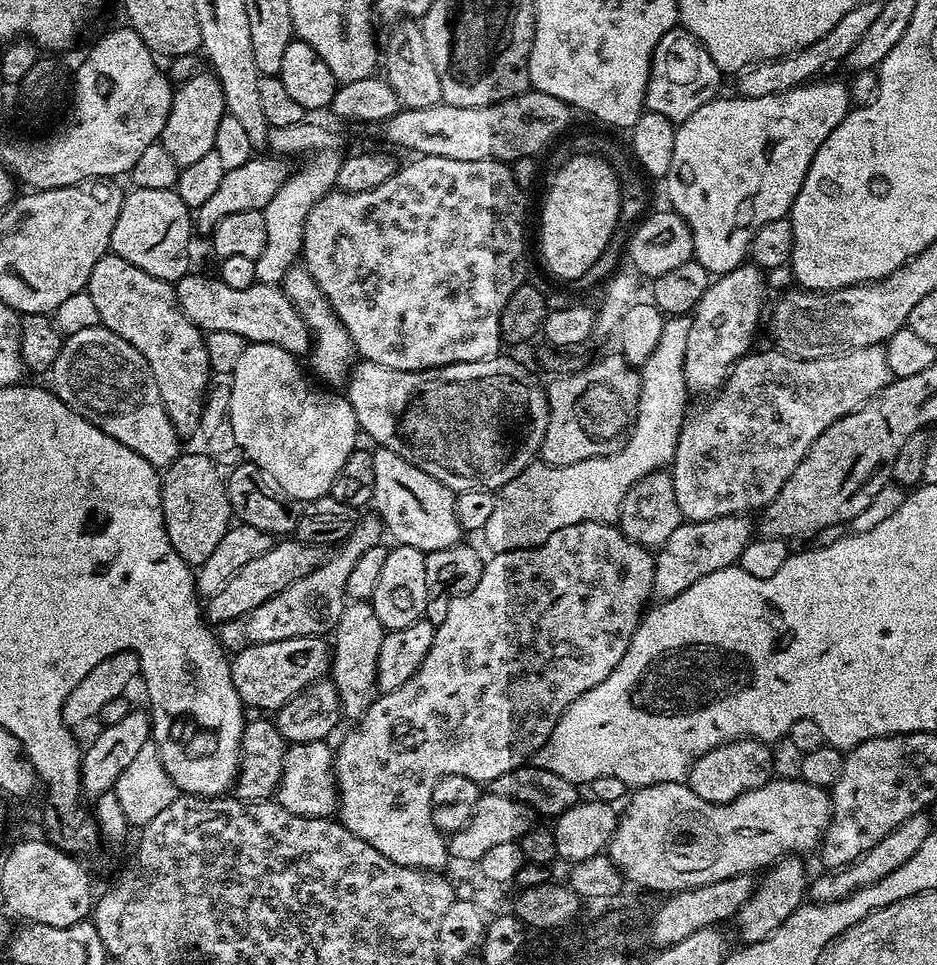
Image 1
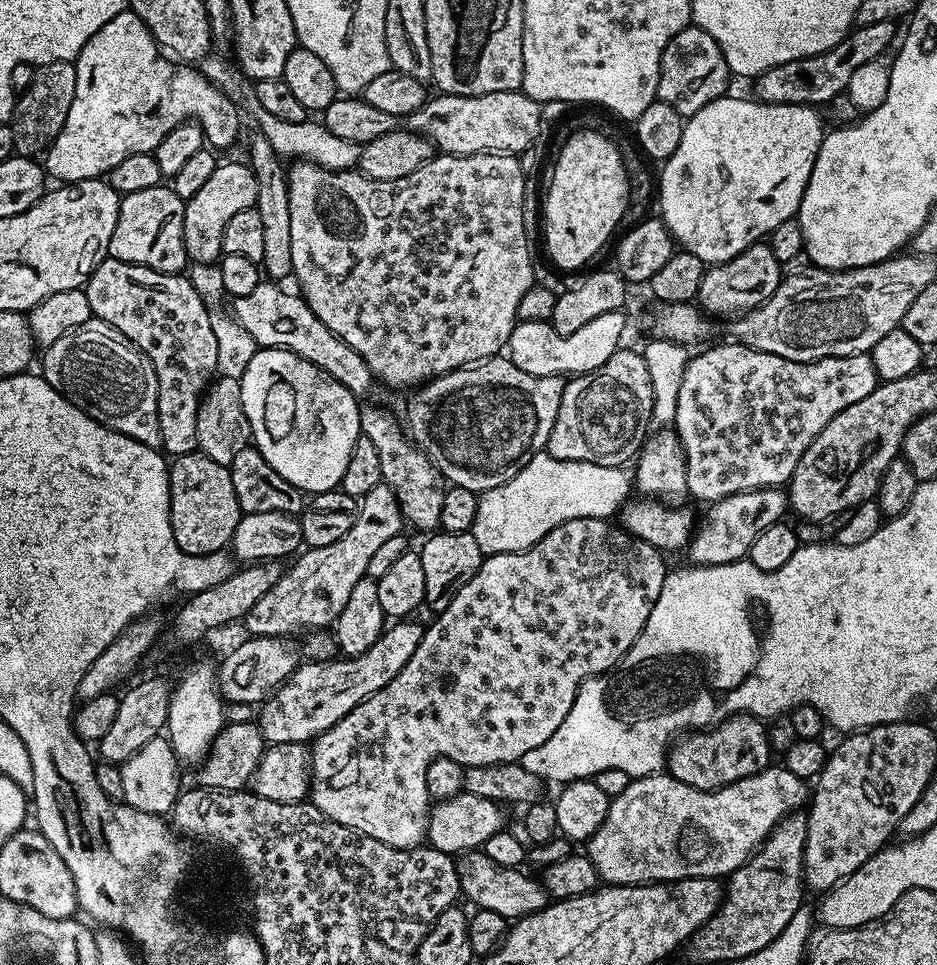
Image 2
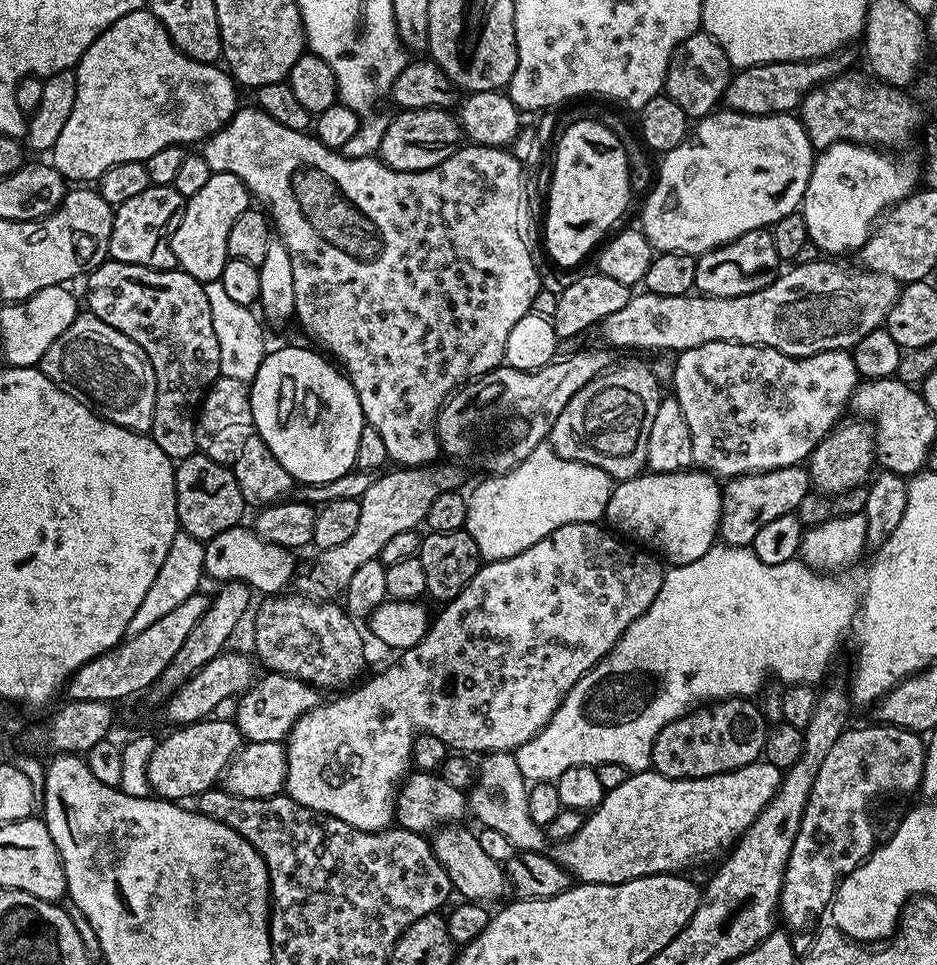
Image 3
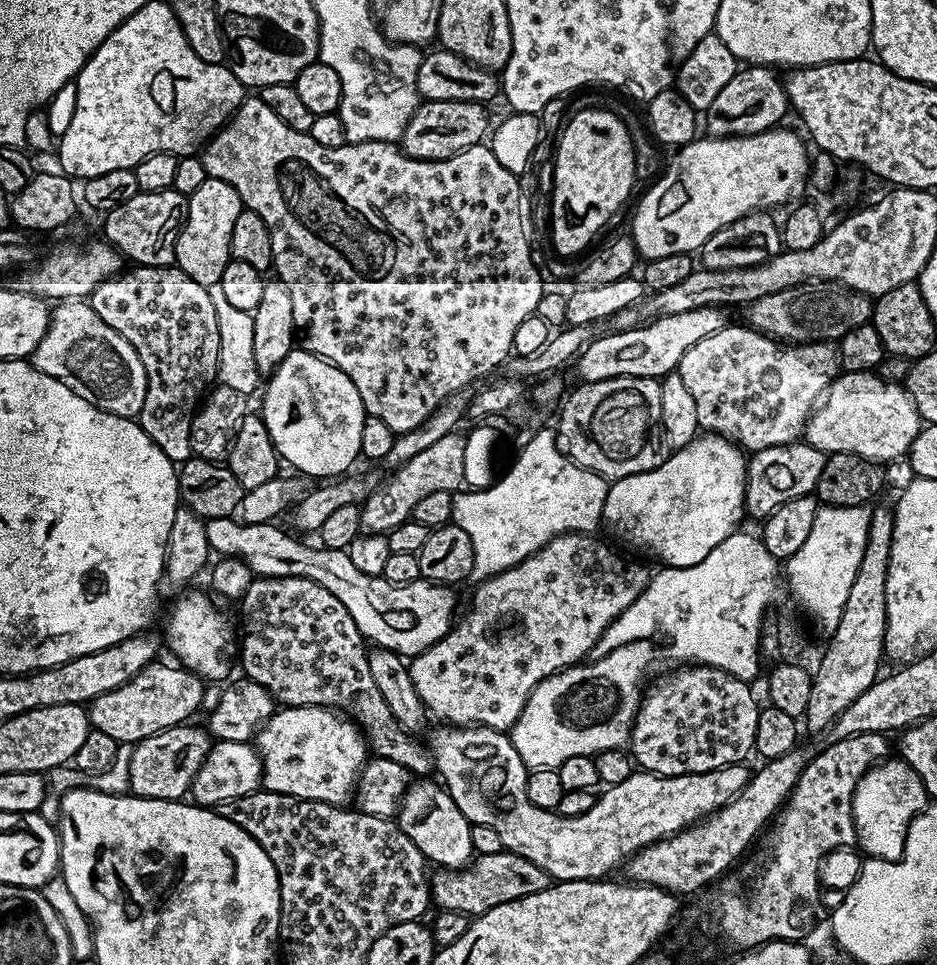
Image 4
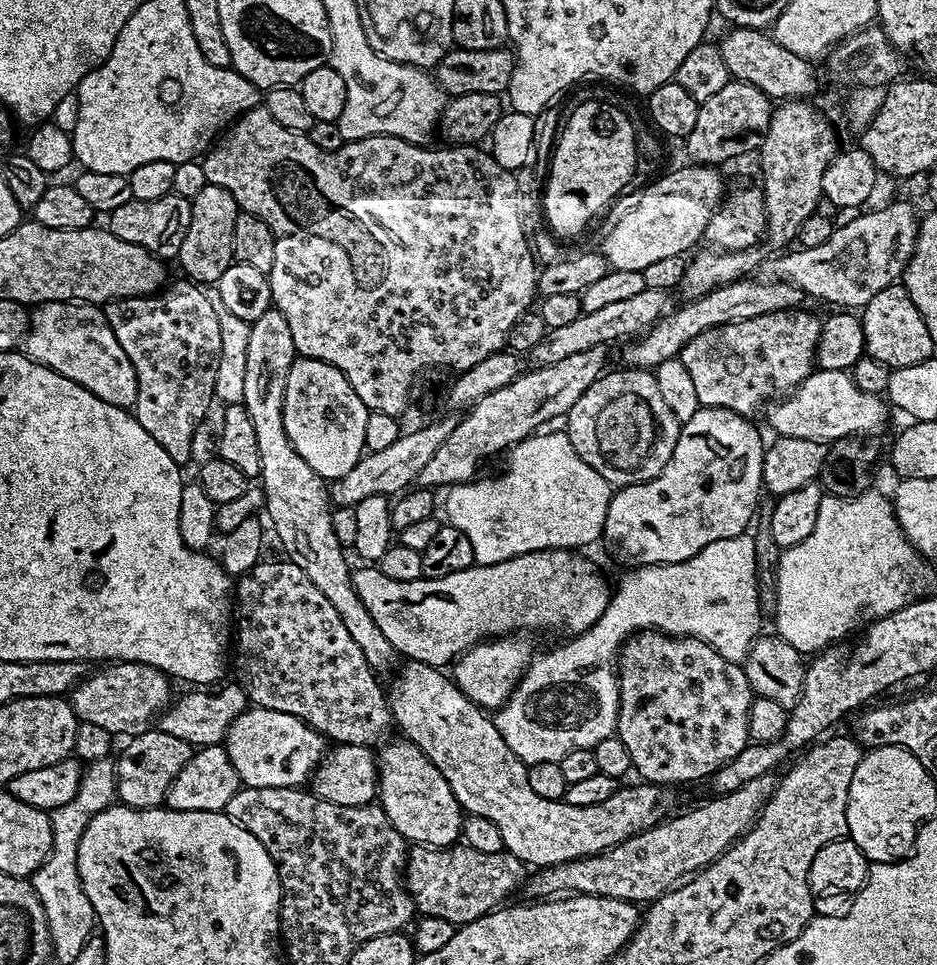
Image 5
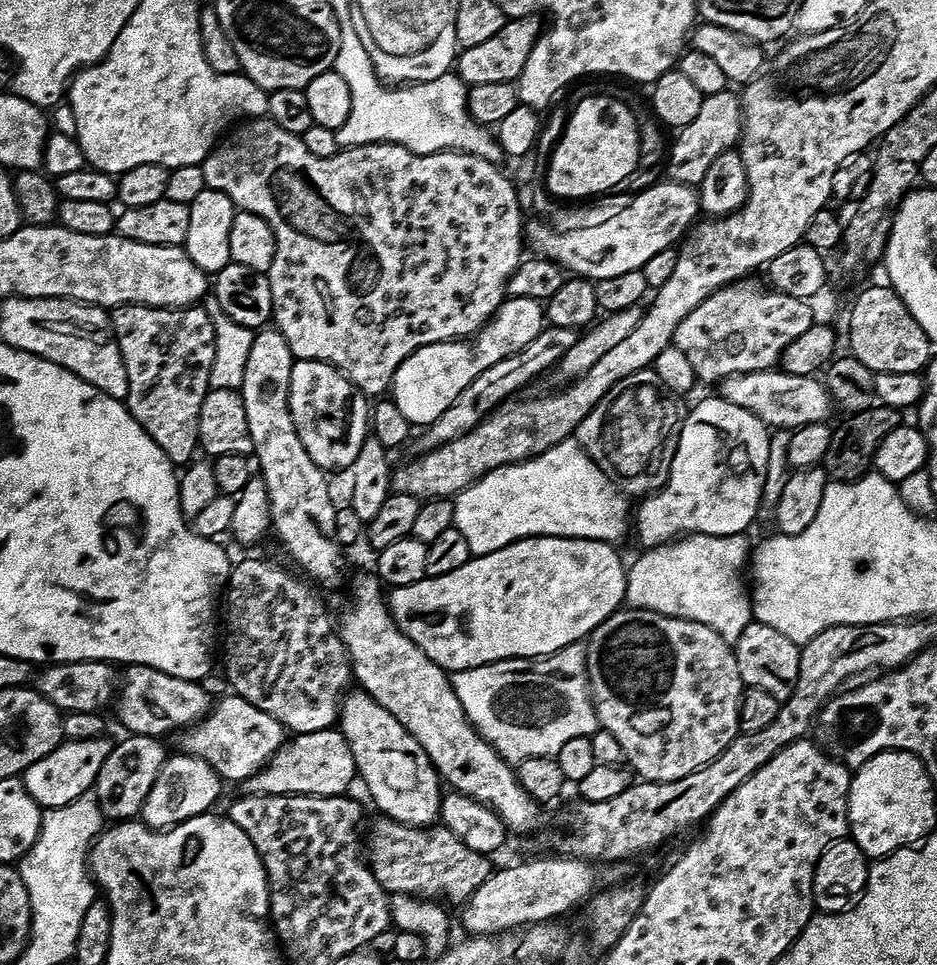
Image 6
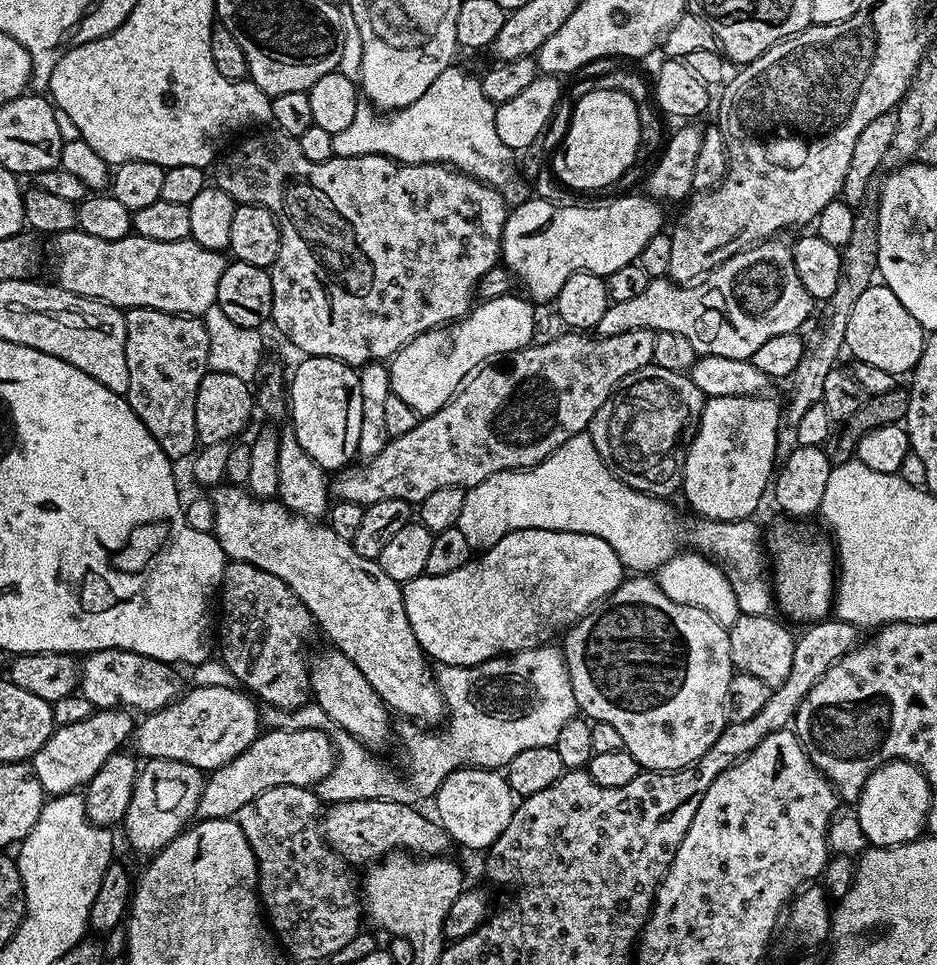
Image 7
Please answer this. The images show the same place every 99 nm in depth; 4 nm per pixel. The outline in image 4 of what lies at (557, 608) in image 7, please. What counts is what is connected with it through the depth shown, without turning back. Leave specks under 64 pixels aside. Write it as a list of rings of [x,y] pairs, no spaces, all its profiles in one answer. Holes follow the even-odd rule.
[[[223,516],[217,520],[207,520],[205,524],[207,541],[212,544],[213,553],[221,557],[237,556],[250,566],[256,576],[301,576],[326,586],[326,590],[330,590],[330,594],[346,606],[346,614],[354,618],[369,645],[389,648],[405,658],[418,656],[431,644],[441,640],[457,619],[456,596],[452,593],[455,591],[447,584],[434,584],[423,578],[409,584],[392,584],[383,576],[362,574],[362,570],[350,562],[347,551],[330,550],[323,546],[311,548],[295,540],[300,538],[291,531],[283,532],[276,522],[242,524],[232,516]]]

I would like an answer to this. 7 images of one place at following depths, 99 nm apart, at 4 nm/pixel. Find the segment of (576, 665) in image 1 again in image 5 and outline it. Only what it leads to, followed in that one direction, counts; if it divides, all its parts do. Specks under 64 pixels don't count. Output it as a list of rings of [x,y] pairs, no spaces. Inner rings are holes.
[[[524,634],[497,636],[467,648],[450,668],[450,675],[462,694],[485,710],[502,707],[516,689],[516,683],[520,681],[525,668],[534,659],[532,644],[526,637]],[[249,706],[228,728],[228,734],[222,741],[222,747],[228,752],[230,762],[245,788],[300,788],[309,783],[316,771],[321,756],[326,751],[325,737],[315,732],[306,722],[294,718],[294,714],[282,714],[278,710],[266,710]]]

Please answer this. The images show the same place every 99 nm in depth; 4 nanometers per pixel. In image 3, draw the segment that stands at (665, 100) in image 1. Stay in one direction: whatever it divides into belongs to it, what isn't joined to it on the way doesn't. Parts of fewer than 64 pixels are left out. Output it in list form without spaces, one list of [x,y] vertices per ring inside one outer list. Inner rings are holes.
[[[695,32],[686,38],[674,50],[670,58],[670,66],[666,70],[664,92],[682,106],[682,110],[690,118],[707,116],[723,101],[724,91],[728,89],[728,81],[732,79],[734,69],[726,58],[722,46],[707,32]]]

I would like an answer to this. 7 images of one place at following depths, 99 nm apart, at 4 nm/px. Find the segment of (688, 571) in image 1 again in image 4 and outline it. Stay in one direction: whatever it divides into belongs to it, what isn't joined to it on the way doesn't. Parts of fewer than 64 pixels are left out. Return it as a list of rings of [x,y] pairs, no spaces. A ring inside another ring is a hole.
[[[806,442],[772,446],[751,453],[744,491],[744,507],[747,515],[766,518],[775,508],[790,502],[790,498],[813,495],[818,478],[822,475],[825,459],[825,453],[814,450],[814,446]]]

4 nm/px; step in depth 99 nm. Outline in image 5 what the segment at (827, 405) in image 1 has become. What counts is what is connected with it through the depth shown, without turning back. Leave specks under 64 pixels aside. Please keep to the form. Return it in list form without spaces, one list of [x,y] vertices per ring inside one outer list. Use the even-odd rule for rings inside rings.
[[[789,310],[787,312],[771,312],[758,318],[750,318],[746,322],[723,324],[717,328],[698,334],[680,351],[679,360],[690,370],[690,378],[694,378],[694,390],[698,394],[698,402],[705,408],[725,408],[736,412],[739,416],[755,417],[755,412],[769,402],[797,388],[805,378],[813,372],[816,364],[816,347],[820,341],[821,319],[812,312]]]

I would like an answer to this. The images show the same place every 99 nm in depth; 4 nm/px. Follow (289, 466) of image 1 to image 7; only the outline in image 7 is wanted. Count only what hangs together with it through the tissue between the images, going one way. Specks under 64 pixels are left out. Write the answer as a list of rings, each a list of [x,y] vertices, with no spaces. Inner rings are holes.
[[[309,356],[301,361],[296,373],[290,376],[290,431],[320,468],[347,468],[357,459],[358,433],[362,430],[359,371],[353,365],[325,356]]]

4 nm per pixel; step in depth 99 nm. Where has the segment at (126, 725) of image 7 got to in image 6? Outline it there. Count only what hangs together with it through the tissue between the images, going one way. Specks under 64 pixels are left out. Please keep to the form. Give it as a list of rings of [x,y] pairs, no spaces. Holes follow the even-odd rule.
[[[107,735],[85,740],[61,739],[60,745],[46,758],[38,758],[22,774],[22,779],[30,798],[39,804],[41,809],[54,806],[66,806],[66,802],[74,802],[83,792],[93,791],[98,770],[102,770],[102,762],[106,762],[106,754],[110,754],[113,741]]]

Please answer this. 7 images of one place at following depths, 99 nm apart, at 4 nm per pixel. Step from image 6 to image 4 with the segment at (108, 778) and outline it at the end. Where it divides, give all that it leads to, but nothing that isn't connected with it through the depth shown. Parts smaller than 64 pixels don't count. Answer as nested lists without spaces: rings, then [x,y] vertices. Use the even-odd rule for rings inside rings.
[[[185,722],[158,734],[150,734],[150,738],[133,744],[130,760],[131,795],[140,796],[144,800],[184,800],[189,795],[195,776],[199,774],[199,768],[210,754],[213,743],[213,737],[207,727],[200,725],[199,728],[196,722]]]

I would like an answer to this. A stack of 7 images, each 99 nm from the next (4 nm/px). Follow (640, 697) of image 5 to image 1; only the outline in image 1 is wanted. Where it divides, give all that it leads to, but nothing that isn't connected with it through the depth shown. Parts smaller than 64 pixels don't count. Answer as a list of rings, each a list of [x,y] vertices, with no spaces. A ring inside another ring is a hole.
[[[731,740],[722,746],[714,746],[714,750],[706,750],[692,763],[688,771],[686,783],[698,798],[706,798],[706,802],[725,804],[732,802],[746,790],[754,790],[762,786],[767,780],[773,779],[772,749],[762,740]]]

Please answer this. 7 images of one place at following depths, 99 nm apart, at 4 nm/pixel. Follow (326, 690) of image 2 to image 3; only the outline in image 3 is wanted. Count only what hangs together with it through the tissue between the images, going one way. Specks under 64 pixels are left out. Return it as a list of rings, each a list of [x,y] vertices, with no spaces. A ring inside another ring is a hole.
[[[268,672],[261,675],[239,697],[234,723],[245,741],[281,742],[292,731],[294,722],[298,722],[302,714],[317,708],[321,702],[321,693],[312,685],[303,684],[298,678],[284,676],[281,672]]]

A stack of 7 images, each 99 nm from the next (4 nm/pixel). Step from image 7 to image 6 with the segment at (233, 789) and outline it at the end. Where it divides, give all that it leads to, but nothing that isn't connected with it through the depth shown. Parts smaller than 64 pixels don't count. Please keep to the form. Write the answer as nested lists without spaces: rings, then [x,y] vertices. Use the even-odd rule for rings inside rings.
[[[331,727],[313,732],[298,732],[285,739],[272,759],[250,778],[239,781],[238,788],[245,796],[343,796],[357,776],[354,754],[350,754],[346,738],[335,727]]]

